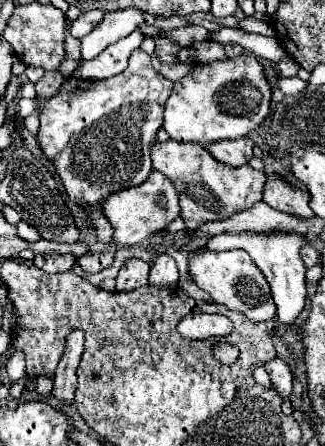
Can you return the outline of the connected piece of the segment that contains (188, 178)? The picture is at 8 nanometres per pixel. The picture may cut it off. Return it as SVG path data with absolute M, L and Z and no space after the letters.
M173 139L155 143L151 149L151 159L153 167L175 183L179 194L180 215L189 231L197 229L201 223L229 219L235 213L249 209L251 205L261 201L261 191L265 185L263 171L255 171L249 165L235 169L223 165L197 143L179 143Z

